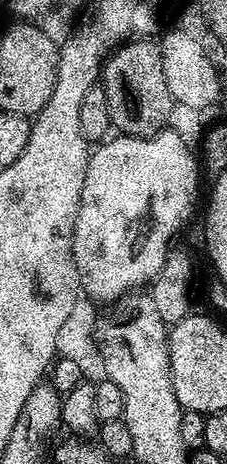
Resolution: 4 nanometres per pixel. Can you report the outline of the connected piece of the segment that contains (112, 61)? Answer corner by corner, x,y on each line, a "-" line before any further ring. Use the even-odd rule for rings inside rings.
143,37
127,41
103,62
100,86
106,91
110,125
115,132
145,137
163,130
170,119
170,110
176,107
168,93
168,81
164,81
162,53
157,42

